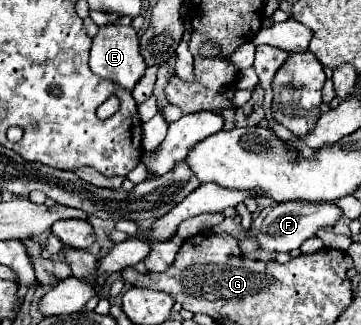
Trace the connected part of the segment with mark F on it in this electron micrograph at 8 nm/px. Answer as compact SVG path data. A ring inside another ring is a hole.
M286 202L276 204L272 212L264 218L262 228L258 232L260 246L270 252L290 252L302 246L304 240L316 236L318 230L326 226L334 226L344 216L342 208L334 202Z

